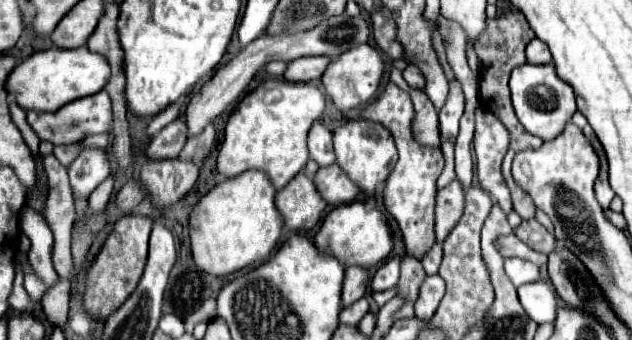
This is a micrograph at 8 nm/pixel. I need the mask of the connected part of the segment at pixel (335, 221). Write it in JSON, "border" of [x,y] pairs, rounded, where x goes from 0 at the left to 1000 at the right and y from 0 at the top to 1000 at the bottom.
{"border":[[[560,591],[560,597],[525,615],[513,638],[513,650],[497,697],[497,721],[503,726],[506,744],[532,756],[544,785],[566,779],[566,785],[582,791],[582,785],[592,785],[595,774],[608,768],[617,750],[620,697],[617,697],[617,674],[611,662],[608,632],[592,609],[589,591]]]}

